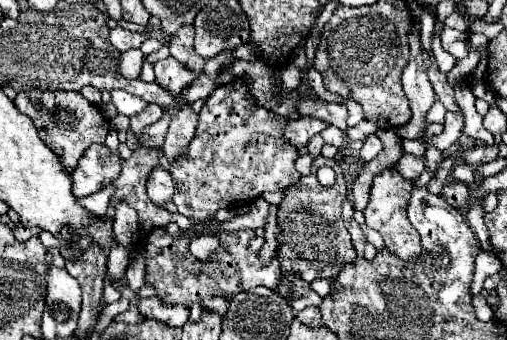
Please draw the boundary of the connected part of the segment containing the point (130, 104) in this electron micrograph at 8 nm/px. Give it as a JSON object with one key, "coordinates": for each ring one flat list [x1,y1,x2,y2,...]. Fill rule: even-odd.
{"coordinates":[[117,89,110,94,112,103,116,105,118,113,122,113,122,115,134,115,134,113,142,111,146,105,144,99,138,99,138,97,123,90]]}

